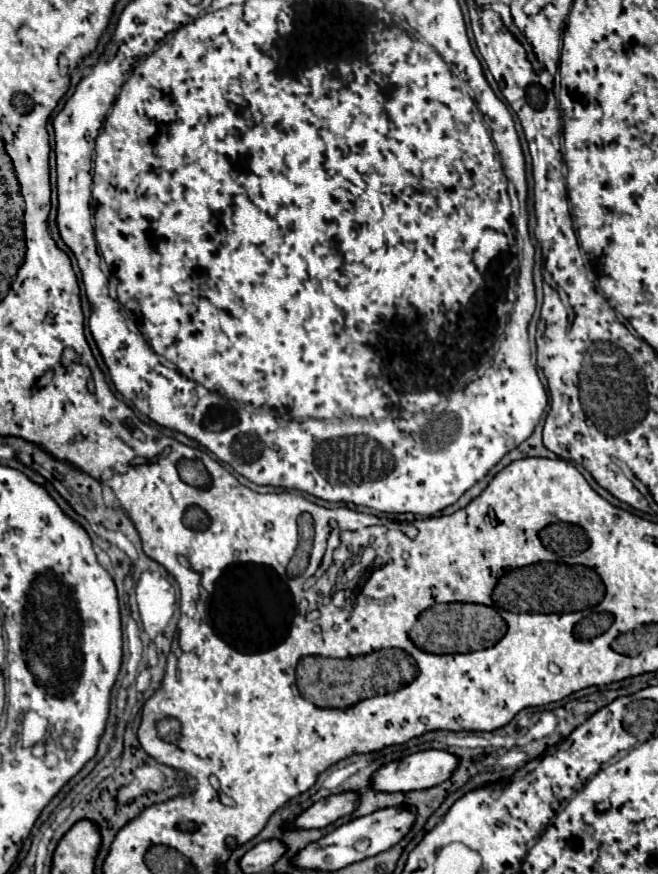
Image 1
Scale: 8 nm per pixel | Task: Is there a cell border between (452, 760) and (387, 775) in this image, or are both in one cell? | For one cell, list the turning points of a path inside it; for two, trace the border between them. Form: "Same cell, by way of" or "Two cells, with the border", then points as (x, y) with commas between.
Same cell, by way of (425, 762), (400, 775)

